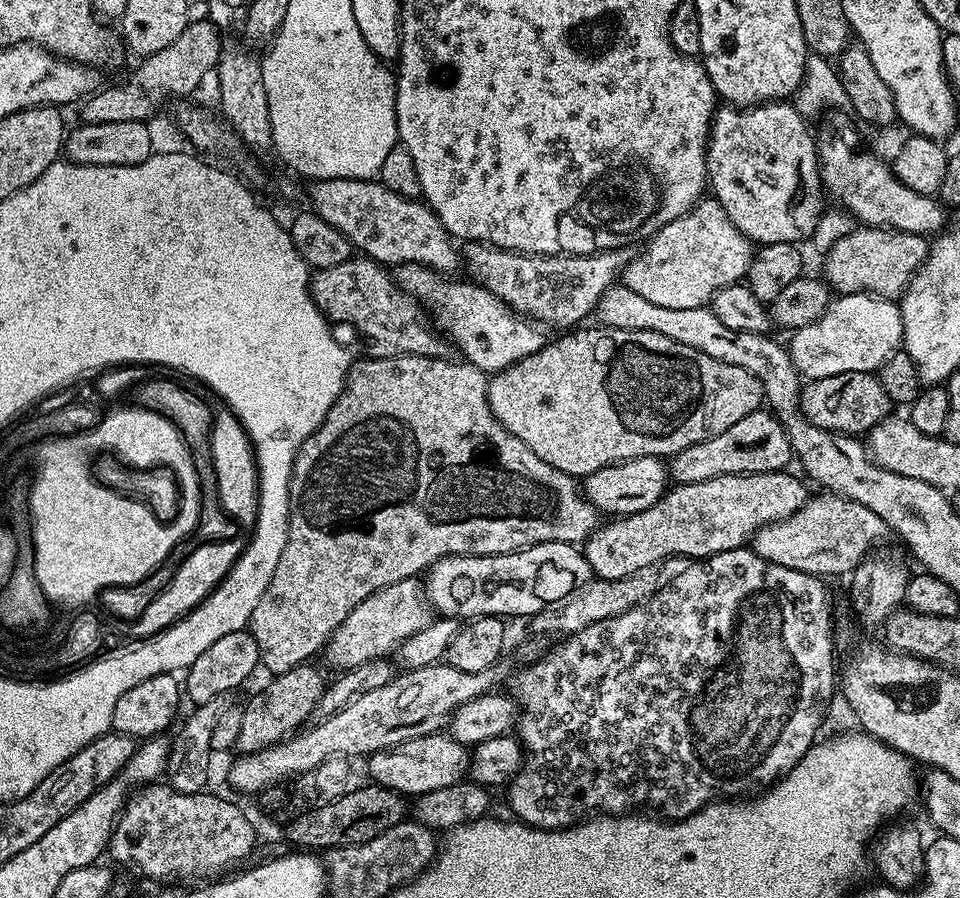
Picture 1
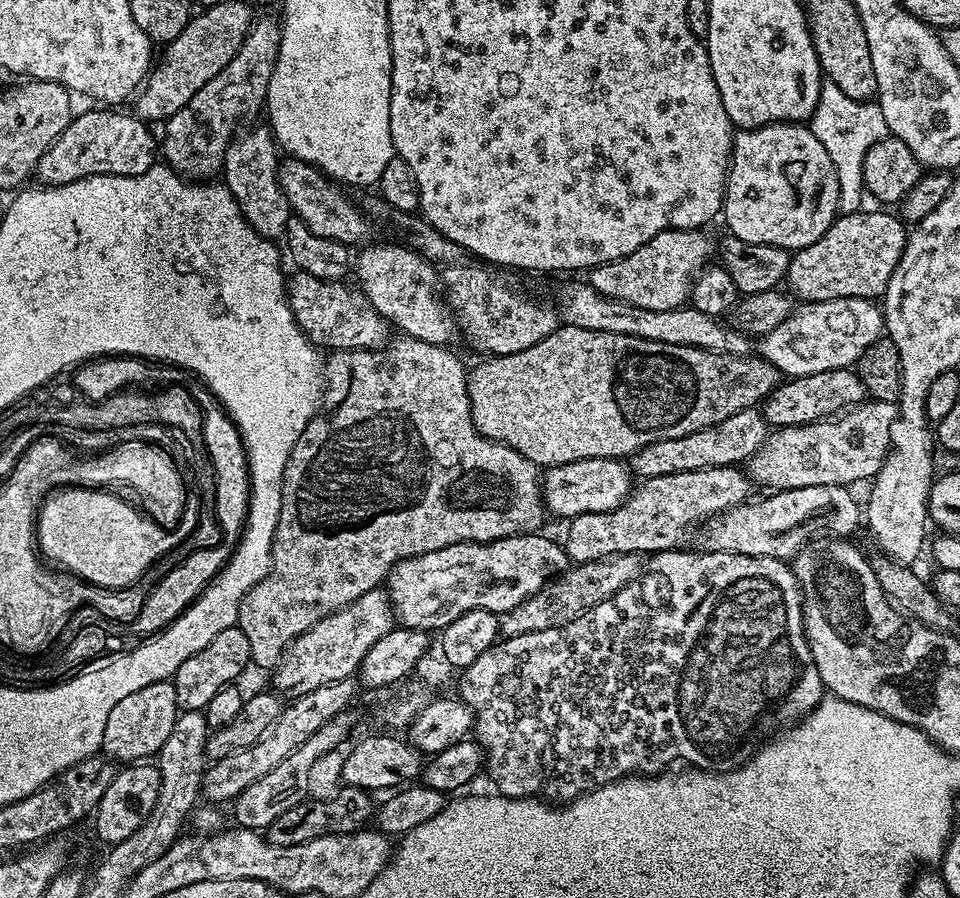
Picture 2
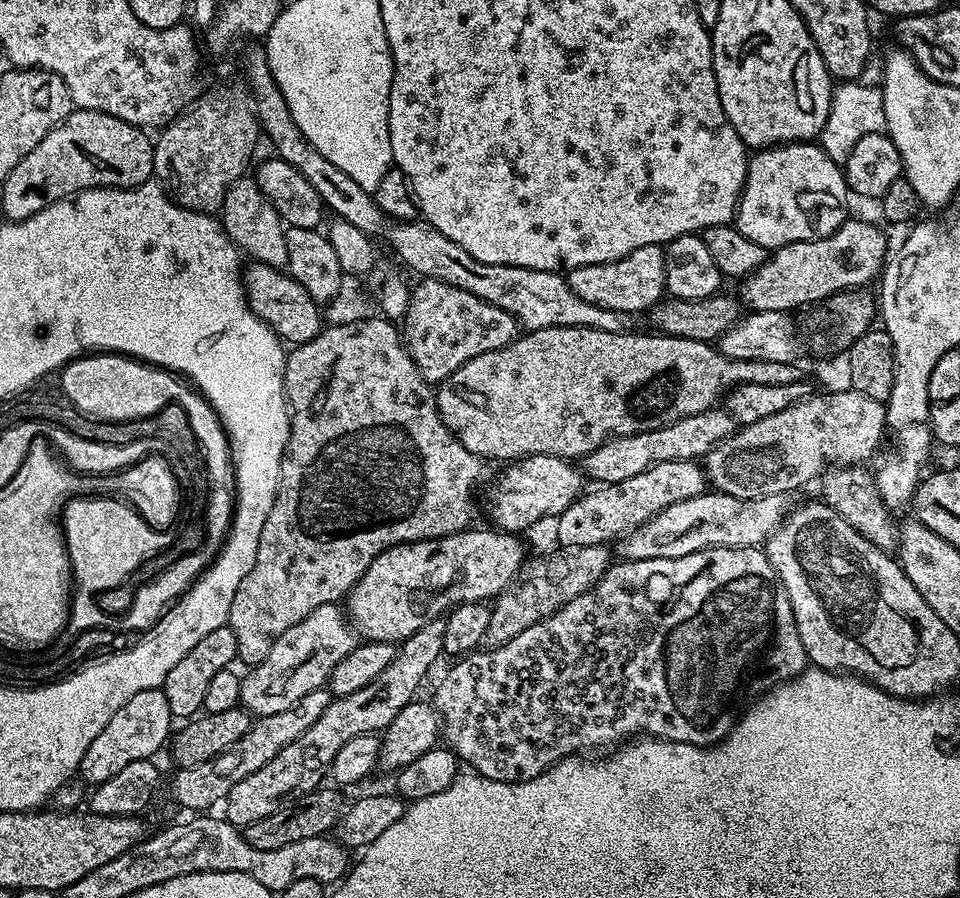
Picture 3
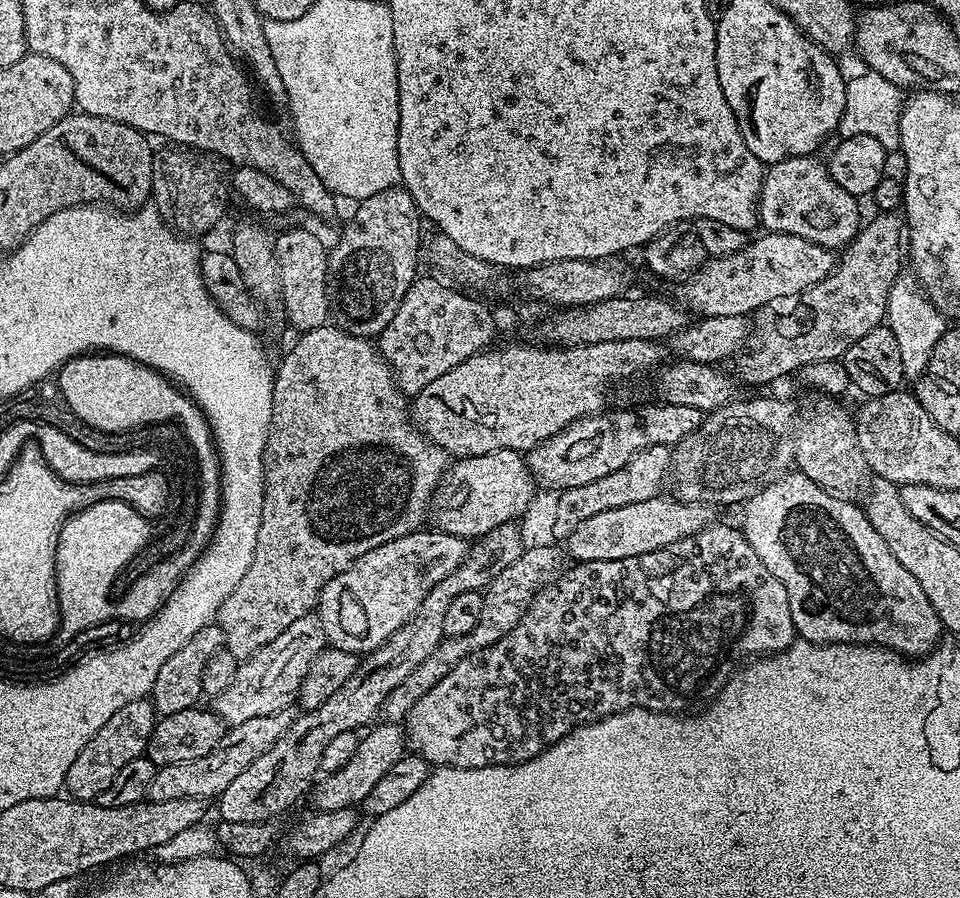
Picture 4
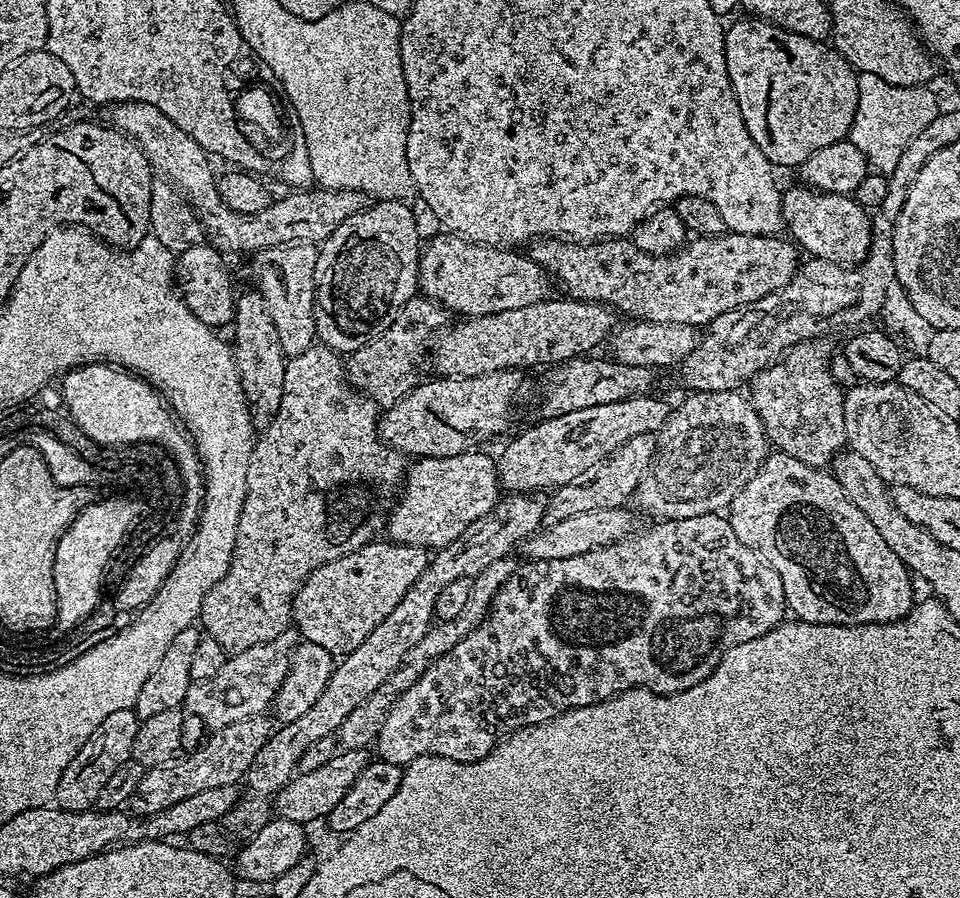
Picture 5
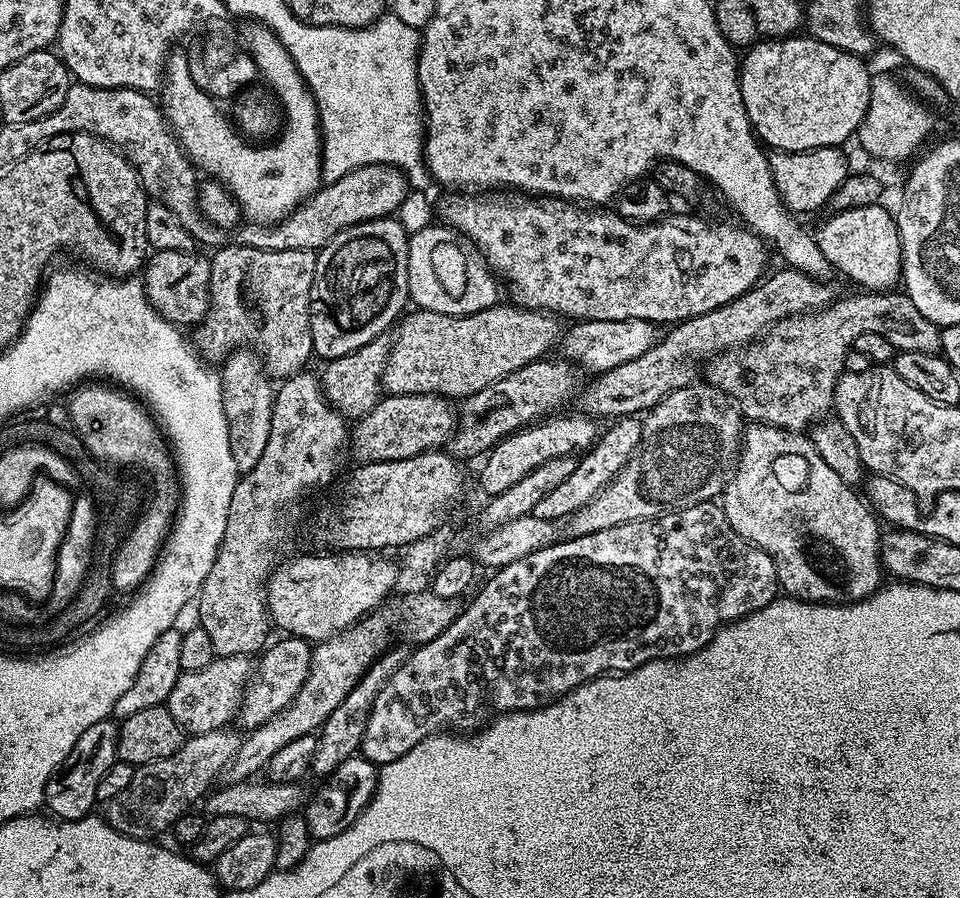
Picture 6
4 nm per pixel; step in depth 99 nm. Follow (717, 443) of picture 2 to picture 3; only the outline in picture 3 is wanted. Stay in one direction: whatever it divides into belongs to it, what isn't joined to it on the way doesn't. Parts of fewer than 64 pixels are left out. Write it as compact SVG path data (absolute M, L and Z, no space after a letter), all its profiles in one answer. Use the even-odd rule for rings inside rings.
M717 406L690 414L670 426L662 426L658 430L650 430L642 434L630 434L629 436L614 436L598 446L583 457L582 471L589 481L599 482L601 485L622 482L622 478L634 478L634 474L642 474L651 464L658 462L674 462L675 460L699 461L708 455L708 451L724 439L732 435L738 427L738 421L732 417L723 407Z

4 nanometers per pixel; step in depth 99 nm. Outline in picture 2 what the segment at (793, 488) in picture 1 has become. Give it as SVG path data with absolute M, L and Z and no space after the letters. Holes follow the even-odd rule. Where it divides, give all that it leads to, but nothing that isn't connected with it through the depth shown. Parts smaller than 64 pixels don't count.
M739 467L686 470L682 474L662 474L658 478L641 479L632 493L618 506L602 514L582 514L567 521L568 533L562 545L569 561L593 564L608 556L622 554L655 554L679 549L684 535L692 527L703 525L713 516L749 499L750 481Z

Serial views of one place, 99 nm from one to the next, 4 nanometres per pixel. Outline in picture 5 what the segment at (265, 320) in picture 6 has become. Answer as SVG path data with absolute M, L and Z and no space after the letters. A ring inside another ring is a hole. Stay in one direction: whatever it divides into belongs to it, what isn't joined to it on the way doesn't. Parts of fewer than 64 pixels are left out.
M283 244L257 252L251 257L252 272L256 275L255 291L262 294L270 310L270 318L274 318L282 350L288 358L302 354L317 343L314 282L317 251L317 245L314 244Z

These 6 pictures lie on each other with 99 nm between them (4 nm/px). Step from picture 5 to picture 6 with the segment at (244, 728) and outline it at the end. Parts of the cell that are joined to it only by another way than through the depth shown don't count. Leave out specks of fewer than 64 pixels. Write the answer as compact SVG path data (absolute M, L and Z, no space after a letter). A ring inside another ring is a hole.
M230 730L189 735L185 739L184 745L174 754L170 754L170 758L162 758L158 762L139 765L130 779L130 784L106 804L106 809L108 809L106 823L114 830L118 830L135 840L152 840L159 837L156 836L159 832L166 831L167 833L173 827L175 821L192 808L190 807L191 804L200 795L201 799L221 779L224 769L228 767L228 763L238 754L241 737L239 735L235 736L234 733L228 731Z

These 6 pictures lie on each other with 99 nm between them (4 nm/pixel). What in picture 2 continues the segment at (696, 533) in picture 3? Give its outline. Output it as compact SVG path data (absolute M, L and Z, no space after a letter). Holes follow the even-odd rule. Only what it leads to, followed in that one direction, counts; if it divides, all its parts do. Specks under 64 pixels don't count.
M845 485L802 486L773 491L765 500L735 504L713 516L703 525L705 549L747 556L772 556L787 561L813 543L812 536L832 532L833 537L848 538L862 524L862 508L856 505Z

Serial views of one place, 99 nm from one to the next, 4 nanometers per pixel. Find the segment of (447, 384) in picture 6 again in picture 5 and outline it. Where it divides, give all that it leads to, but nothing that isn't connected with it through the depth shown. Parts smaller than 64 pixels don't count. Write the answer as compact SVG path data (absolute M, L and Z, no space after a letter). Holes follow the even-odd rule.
M549 298L534 302L534 306L526 306L522 310L502 310L502 314L461 319L456 322L460 324L453 323L439 333L430 360L436 363L440 371L437 373L441 377L481 376L491 372L536 368L539 364L565 364L568 360L595 353L592 351L603 340L605 343L617 327L617 313L606 304L563 299Z

